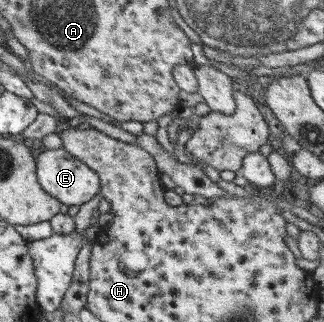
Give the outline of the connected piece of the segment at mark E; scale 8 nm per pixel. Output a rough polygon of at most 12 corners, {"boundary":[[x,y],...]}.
{"boundary":[[64,148],[35,159],[39,186],[62,205],[100,191],[96,173]]}

